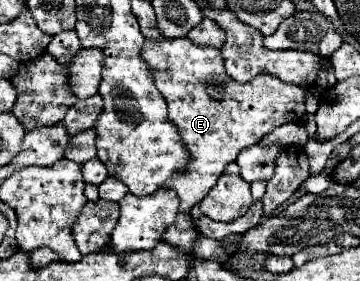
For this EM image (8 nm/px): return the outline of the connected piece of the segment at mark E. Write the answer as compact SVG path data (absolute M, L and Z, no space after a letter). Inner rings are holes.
M146 38L142 48L142 60L154 74L156 88L168 104L168 118L178 128L182 144L190 154L190 164L172 176L162 188L172 188L180 200L180 220L164 232L164 242L172 248L188 248L200 232L192 228L188 220L192 208L204 200L204 196L214 188L222 176L226 164L236 162L238 154L260 142L272 128L288 122L302 122L306 108L306 90L294 84L286 84L270 74L258 74L250 84L240 84L232 80L224 70L224 60L220 50L208 46L196 46L188 38L178 40L152 40ZM208 82L218 86L222 100L212 100L208 96Z

